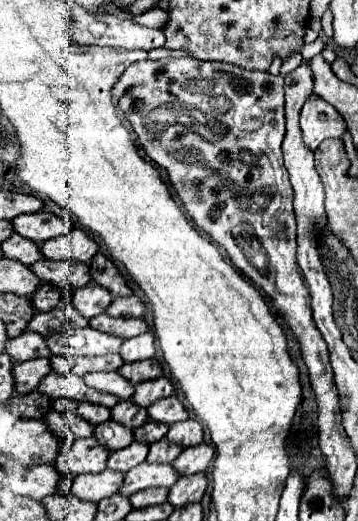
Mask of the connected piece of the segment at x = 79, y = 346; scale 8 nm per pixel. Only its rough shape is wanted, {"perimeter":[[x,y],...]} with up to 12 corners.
{"perimeter":[[93,327],[47,337],[53,355],[117,353],[123,339]]}

